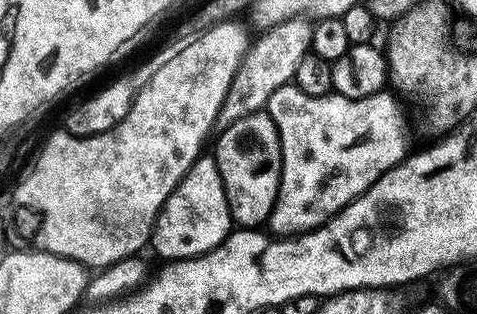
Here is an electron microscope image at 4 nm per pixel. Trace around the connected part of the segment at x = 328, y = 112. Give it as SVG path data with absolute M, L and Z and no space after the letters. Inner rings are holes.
M292 82L280 86L280 90L272 94L265 111L270 113L278 127L282 147L282 181L268 221L269 231L274 231L275 237L293 238L304 232L313 232L341 208L347 208L384 173L404 159L408 149L406 138L402 134L402 118L398 114L397 103L399 104L399 101L386 90L377 92L375 96L353 100L337 94L309 96Z

